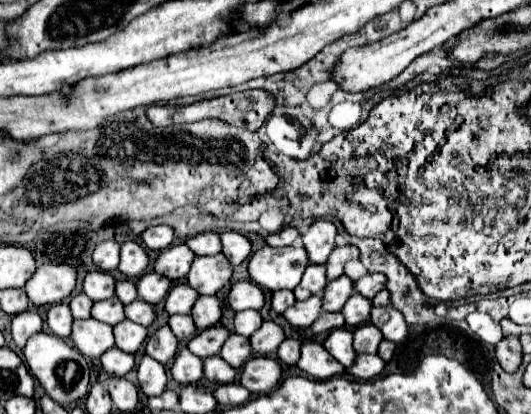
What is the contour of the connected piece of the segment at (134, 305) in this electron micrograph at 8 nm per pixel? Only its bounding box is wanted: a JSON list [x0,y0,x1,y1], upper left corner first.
[125,300,157,326]

